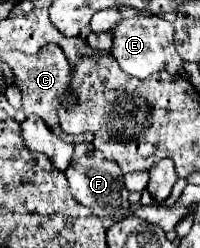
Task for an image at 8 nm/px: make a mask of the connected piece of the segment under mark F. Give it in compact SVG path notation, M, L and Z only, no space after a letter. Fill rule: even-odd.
M80 142L74 146L74 158L68 166L68 170L64 172L68 182L70 182L70 190L72 196L88 206L90 210L94 210L94 214L98 214L98 218L102 218L104 226L108 228L110 224L118 222L118 218L128 216L126 208L128 208L128 192L124 188L122 176L118 170L114 170L114 164L110 164L108 160L102 158L102 154L92 146L92 142Z

